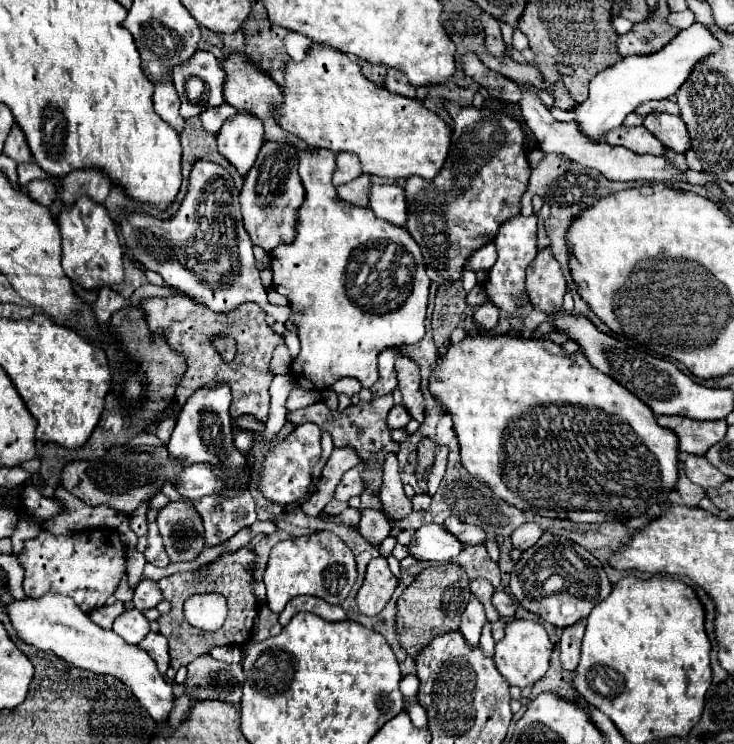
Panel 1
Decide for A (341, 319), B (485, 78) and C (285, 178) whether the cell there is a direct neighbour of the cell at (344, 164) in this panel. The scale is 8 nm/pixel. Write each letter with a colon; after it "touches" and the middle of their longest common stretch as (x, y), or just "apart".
A: touches (333, 171)
B: apart
C: apart

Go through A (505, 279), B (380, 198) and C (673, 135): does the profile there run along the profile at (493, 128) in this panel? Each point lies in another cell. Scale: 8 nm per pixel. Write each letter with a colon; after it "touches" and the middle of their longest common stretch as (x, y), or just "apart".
A: touches (503, 223)
B: touches (405, 203)
C: apart

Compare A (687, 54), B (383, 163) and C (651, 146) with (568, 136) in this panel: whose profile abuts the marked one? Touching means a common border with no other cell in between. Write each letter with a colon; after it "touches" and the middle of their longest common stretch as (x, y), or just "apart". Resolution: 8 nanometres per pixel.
A: touches (585, 134)
B: apart
C: touches (632, 150)

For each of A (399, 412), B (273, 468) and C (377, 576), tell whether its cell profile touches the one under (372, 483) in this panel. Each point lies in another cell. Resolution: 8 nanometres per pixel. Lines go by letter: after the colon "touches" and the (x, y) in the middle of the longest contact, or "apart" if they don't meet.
A: touches (387, 417)
B: touches (311, 422)
C: apart

